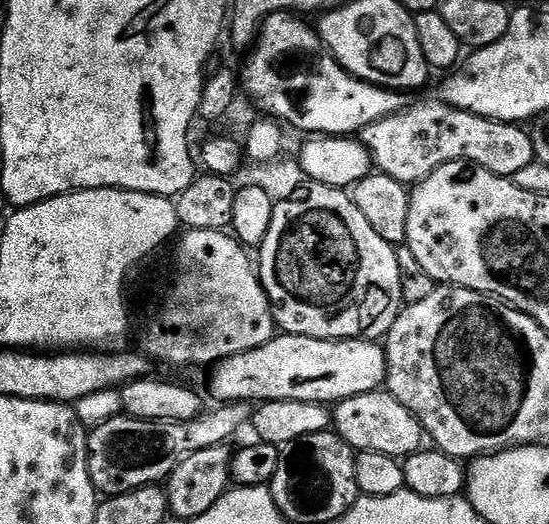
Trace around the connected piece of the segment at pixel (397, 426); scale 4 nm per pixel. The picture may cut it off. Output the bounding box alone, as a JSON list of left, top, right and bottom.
[333,390,425,458]

